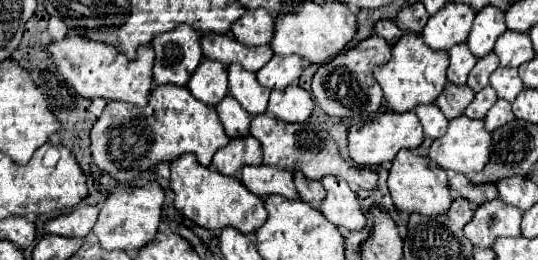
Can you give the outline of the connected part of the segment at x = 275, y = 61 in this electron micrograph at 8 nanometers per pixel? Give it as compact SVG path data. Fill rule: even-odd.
M275 54L271 58L271 62L257 72L257 80L259 80L259 84L263 84L269 90L285 88L289 84L295 84L295 80L299 78L299 74L303 70L303 64L305 62L301 56Z

